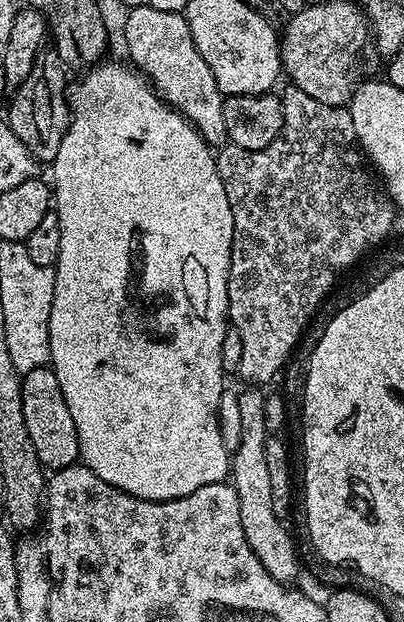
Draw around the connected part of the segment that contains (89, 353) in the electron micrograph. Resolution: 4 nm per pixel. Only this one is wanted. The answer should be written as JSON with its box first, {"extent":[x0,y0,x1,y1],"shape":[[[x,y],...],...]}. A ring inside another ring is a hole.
{"extent":[49,60,233,501],"shape":[[[102,60],[92,67],[86,68],[81,78],[77,82],[72,82],[71,88],[67,93],[69,103],[69,126],[63,135],[63,143],[59,143],[59,151],[51,163],[53,169],[53,179],[51,178],[52,200],[55,202],[55,212],[59,219],[59,255],[55,266],[55,299],[51,299],[51,347],[49,348],[49,360],[51,367],[55,371],[55,379],[59,379],[59,387],[63,387],[63,399],[67,399],[67,408],[71,411],[71,419],[75,419],[75,427],[79,435],[81,444],[80,460],[88,465],[99,479],[119,487],[125,493],[130,493],[136,497],[142,497],[148,501],[174,501],[177,497],[191,495],[191,491],[199,491],[199,487],[208,485],[222,484],[231,473],[231,454],[227,447],[223,447],[223,435],[219,431],[219,403],[223,386],[221,386],[221,377],[223,370],[220,363],[220,349],[223,347],[224,333],[229,320],[229,296],[227,295],[227,279],[229,278],[229,260],[231,259],[233,223],[231,206],[227,201],[227,193],[223,187],[223,179],[217,170],[217,159],[214,150],[203,139],[203,135],[193,126],[190,121],[168,105],[161,97],[161,94],[149,84],[148,77],[136,68],[128,64],[120,65],[117,61]]]}

